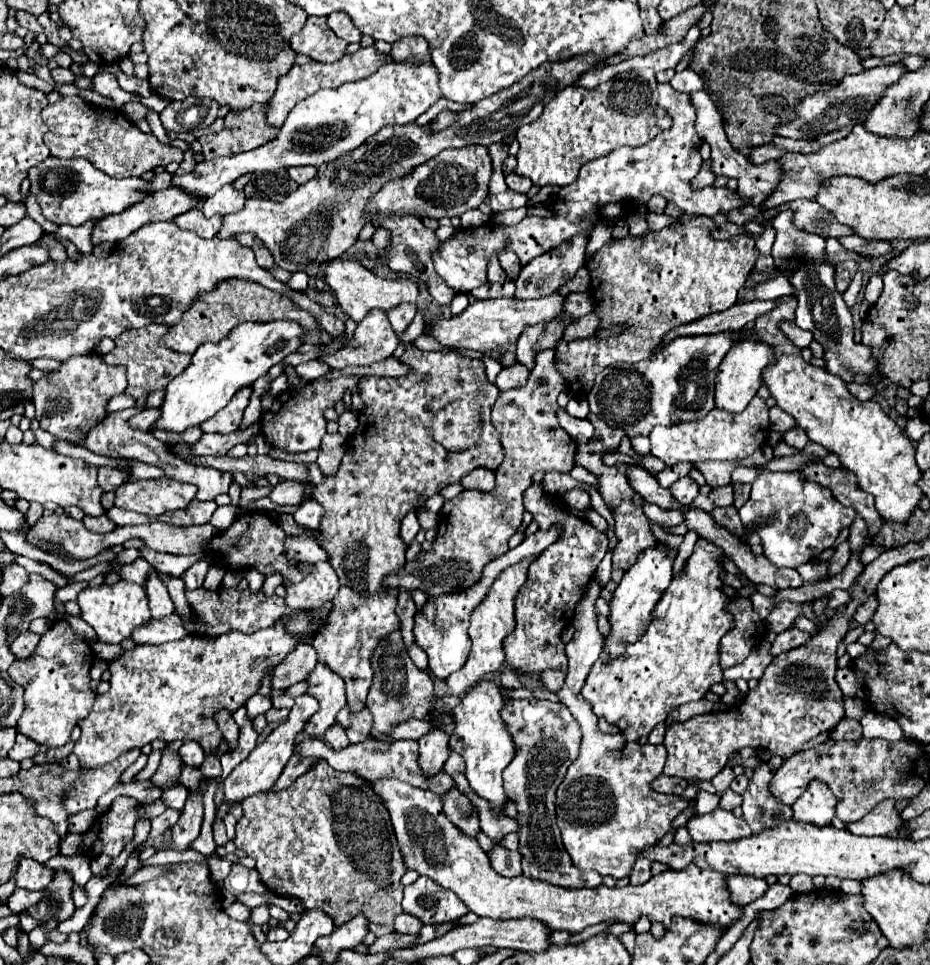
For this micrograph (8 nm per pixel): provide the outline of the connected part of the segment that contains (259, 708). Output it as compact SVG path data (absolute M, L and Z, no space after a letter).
M260 694L250 696L246 702L246 712L248 712L250 720L254 720L258 714L264 714L270 708L272 708L272 702Z

